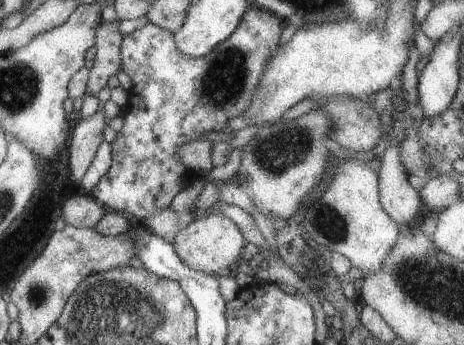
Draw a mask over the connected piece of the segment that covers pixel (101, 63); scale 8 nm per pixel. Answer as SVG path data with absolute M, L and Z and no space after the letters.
M117 22L100 24L95 35L97 54L93 67L89 70L89 78L85 96L97 96L106 85L111 75L120 69L120 48L123 35L117 30Z

